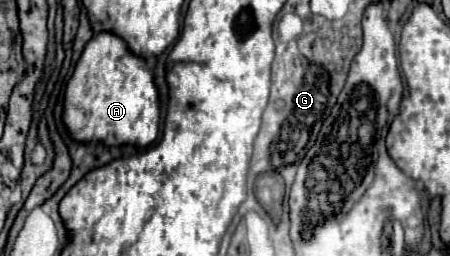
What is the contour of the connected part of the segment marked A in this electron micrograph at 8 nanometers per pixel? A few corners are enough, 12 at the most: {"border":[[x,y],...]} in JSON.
{"border":[[95,33],[65,87],[77,143],[147,147],[159,93],[145,59]]}

